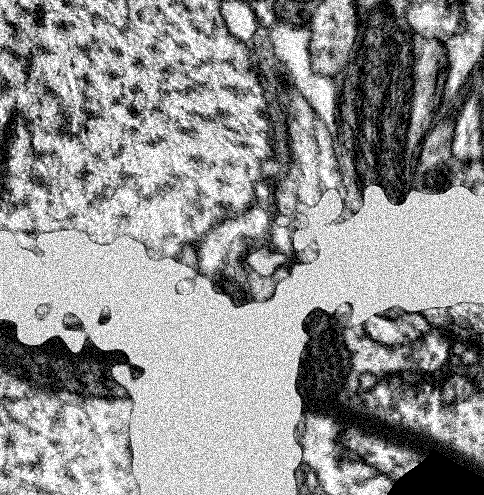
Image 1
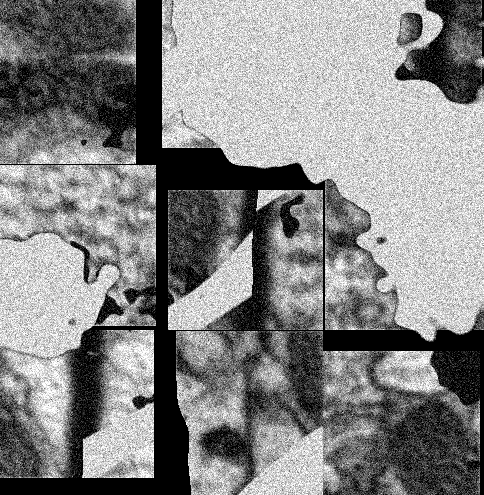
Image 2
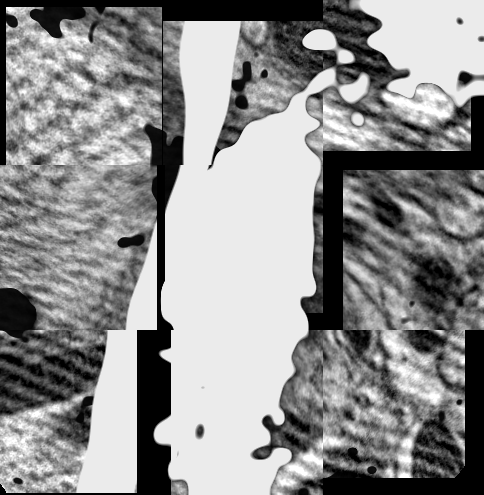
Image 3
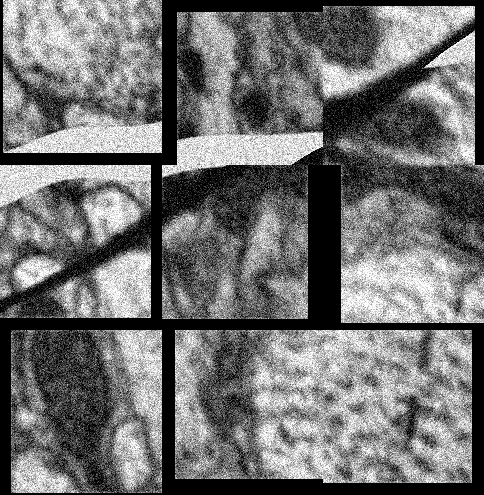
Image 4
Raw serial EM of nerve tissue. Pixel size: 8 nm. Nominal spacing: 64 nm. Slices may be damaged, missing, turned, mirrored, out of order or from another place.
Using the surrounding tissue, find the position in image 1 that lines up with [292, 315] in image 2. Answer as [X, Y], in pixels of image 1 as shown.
[215, 36]

